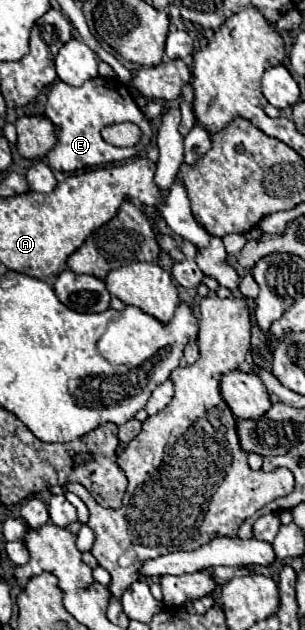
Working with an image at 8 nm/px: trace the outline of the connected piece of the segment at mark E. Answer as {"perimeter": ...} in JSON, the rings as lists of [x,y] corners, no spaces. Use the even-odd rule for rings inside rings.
{"perimeter":[[[93,78],[87,80],[83,86],[75,88],[61,80],[57,80],[47,96],[45,102],[45,114],[51,118],[51,122],[59,130],[59,140],[55,148],[49,152],[49,166],[57,172],[75,172],[81,168],[93,168],[93,166],[105,166],[111,162],[135,158],[141,154],[141,150],[147,148],[153,132],[149,120],[143,116],[141,108],[135,104],[131,92],[127,86],[119,80],[109,78]],[[115,122],[133,122],[141,128],[141,140],[131,148],[117,148],[113,144],[107,144],[101,138],[101,128],[115,124]]]}

